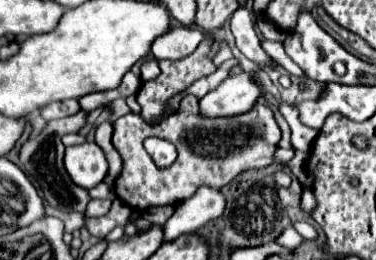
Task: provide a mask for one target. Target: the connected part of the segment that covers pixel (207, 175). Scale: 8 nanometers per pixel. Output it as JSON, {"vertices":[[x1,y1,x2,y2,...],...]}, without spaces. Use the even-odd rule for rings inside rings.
{"vertices":[[188,94,176,114,168,116,156,126,144,124,138,114,126,114,112,122,112,144,122,156,122,172,116,178,116,196,132,210,146,210,150,206,172,206,186,200,200,188,200,184,212,184,214,188,226,186,240,172,250,168,266,168,274,162,274,152,280,142,280,128,274,120,270,106,254,104,250,112,230,118,204,118,200,116,198,98],[148,136,164,138,176,146,178,158,170,168,159,169,146,154,142,142]]}

